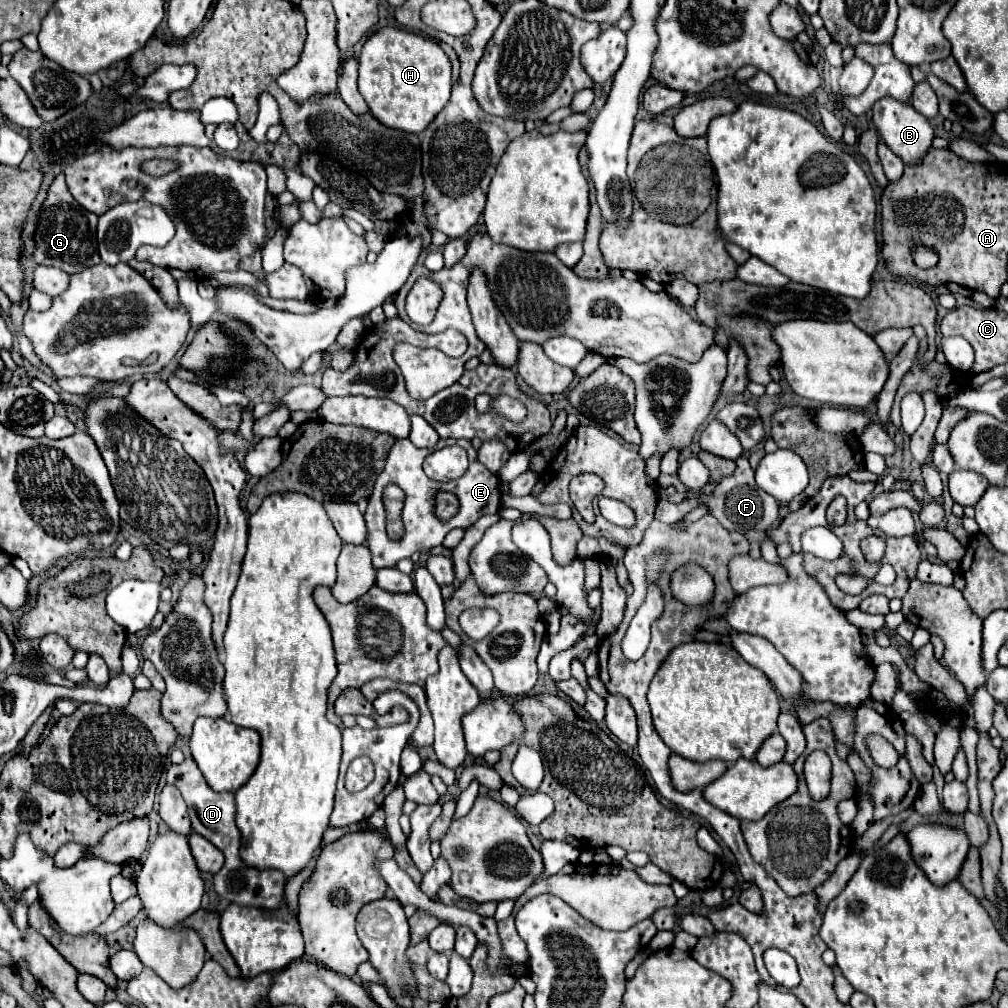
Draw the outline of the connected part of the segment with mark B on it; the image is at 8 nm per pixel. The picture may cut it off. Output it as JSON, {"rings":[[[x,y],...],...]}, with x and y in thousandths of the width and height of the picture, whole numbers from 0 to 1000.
{"rings":[[[876,96],[866,104],[866,122],[874,132],[874,138],[884,146],[888,154],[896,158],[896,162],[912,162],[914,154],[918,154],[918,150],[924,146],[926,126],[922,124],[922,120],[904,104],[894,102],[886,96]]]}

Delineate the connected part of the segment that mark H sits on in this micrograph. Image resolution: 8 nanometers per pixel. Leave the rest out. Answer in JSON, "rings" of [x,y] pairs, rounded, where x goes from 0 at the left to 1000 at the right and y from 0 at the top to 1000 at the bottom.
{"rings":[[[382,27],[368,35],[356,55],[356,92],[374,120],[386,128],[416,134],[447,94],[447,61],[428,39],[402,29]]]}

